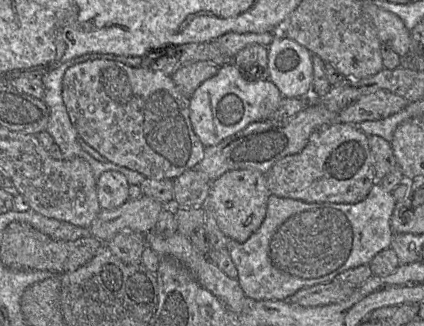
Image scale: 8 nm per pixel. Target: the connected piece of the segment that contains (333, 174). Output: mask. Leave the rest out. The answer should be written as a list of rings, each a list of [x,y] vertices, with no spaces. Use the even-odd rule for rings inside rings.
[[[346,123],[315,130],[301,152],[276,162],[265,176],[270,194],[306,203],[359,203],[376,182],[368,136],[359,126]]]

